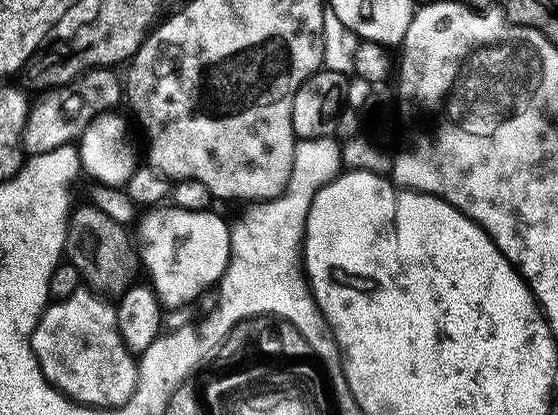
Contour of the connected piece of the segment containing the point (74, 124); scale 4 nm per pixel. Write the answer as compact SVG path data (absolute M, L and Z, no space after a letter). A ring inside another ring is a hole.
M108 67L89 69L68 85L41 92L40 98L31 102L24 121L25 154L35 155L54 151L54 147L71 145L96 116L115 110L115 105L122 101L122 81L112 73L115 72Z

